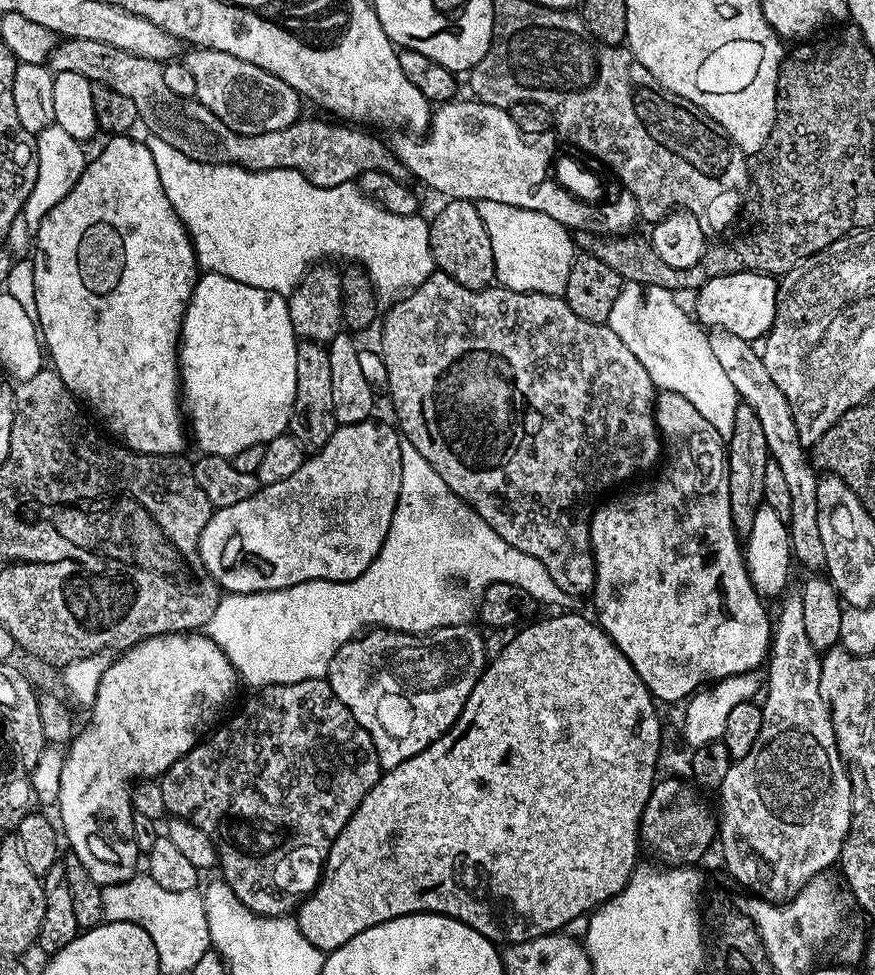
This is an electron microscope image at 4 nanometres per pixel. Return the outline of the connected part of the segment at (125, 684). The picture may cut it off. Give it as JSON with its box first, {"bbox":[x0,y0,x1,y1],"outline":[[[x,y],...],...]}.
{"bbox":[58,632,238,886],"outline":[[[170,632],[167,636],[152,636],[121,651],[119,656],[120,660],[113,659],[102,674],[96,699],[90,707],[92,717],[88,725],[81,732],[79,729],[67,745],[58,803],[58,824],[67,847],[78,856],[90,878],[101,886],[120,884],[137,875],[136,863],[142,860],[134,838],[133,785],[128,784],[128,780],[139,782],[163,776],[167,768],[174,766],[178,758],[200,743],[205,733],[217,723],[216,715],[223,710],[224,703],[238,685],[236,667],[207,634]]]}

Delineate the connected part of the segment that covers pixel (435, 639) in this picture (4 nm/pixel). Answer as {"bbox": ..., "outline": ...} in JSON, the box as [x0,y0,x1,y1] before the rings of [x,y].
{"bbox":[328,624,486,770],"outline":[[[472,624],[436,628],[423,634],[395,632],[377,626],[355,640],[347,640],[334,658],[330,658],[328,684],[370,734],[381,769],[387,770],[414,758],[414,754],[426,750],[426,746],[452,729],[486,667],[486,640],[480,637],[479,631],[481,629]]]}

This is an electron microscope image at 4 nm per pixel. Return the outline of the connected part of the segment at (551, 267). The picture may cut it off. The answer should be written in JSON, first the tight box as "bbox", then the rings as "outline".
{"bbox":[475,201,578,296],"outline":[[[475,201],[478,218],[490,234],[490,250],[494,250],[496,280],[503,287],[515,292],[537,292],[551,296],[563,296],[566,278],[570,278],[570,266],[578,255],[574,236],[563,224],[554,222],[541,212],[506,206],[506,202]]]}

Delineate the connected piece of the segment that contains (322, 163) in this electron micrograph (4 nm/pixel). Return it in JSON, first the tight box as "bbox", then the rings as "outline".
{"bbox":[46,38,406,188],"outline":[[[86,38],[61,39],[46,64],[53,73],[82,74],[82,78],[93,84],[105,84],[118,90],[118,94],[126,94],[126,98],[134,102],[137,117],[149,128],[147,131],[162,138],[162,142],[170,142],[174,150],[182,150],[182,154],[191,160],[200,160],[204,164],[239,164],[241,168],[249,170],[293,168],[314,186],[323,188],[355,181],[364,172],[385,172],[396,180],[404,180],[406,176],[403,162],[389,145],[387,148],[368,132],[359,132],[356,129],[359,127],[345,126],[331,119],[301,118],[282,130],[259,132],[253,136],[238,134],[227,128],[210,110],[206,110],[199,100],[175,96],[166,86],[164,64],[161,61],[135,56],[106,42],[94,42]]]}

